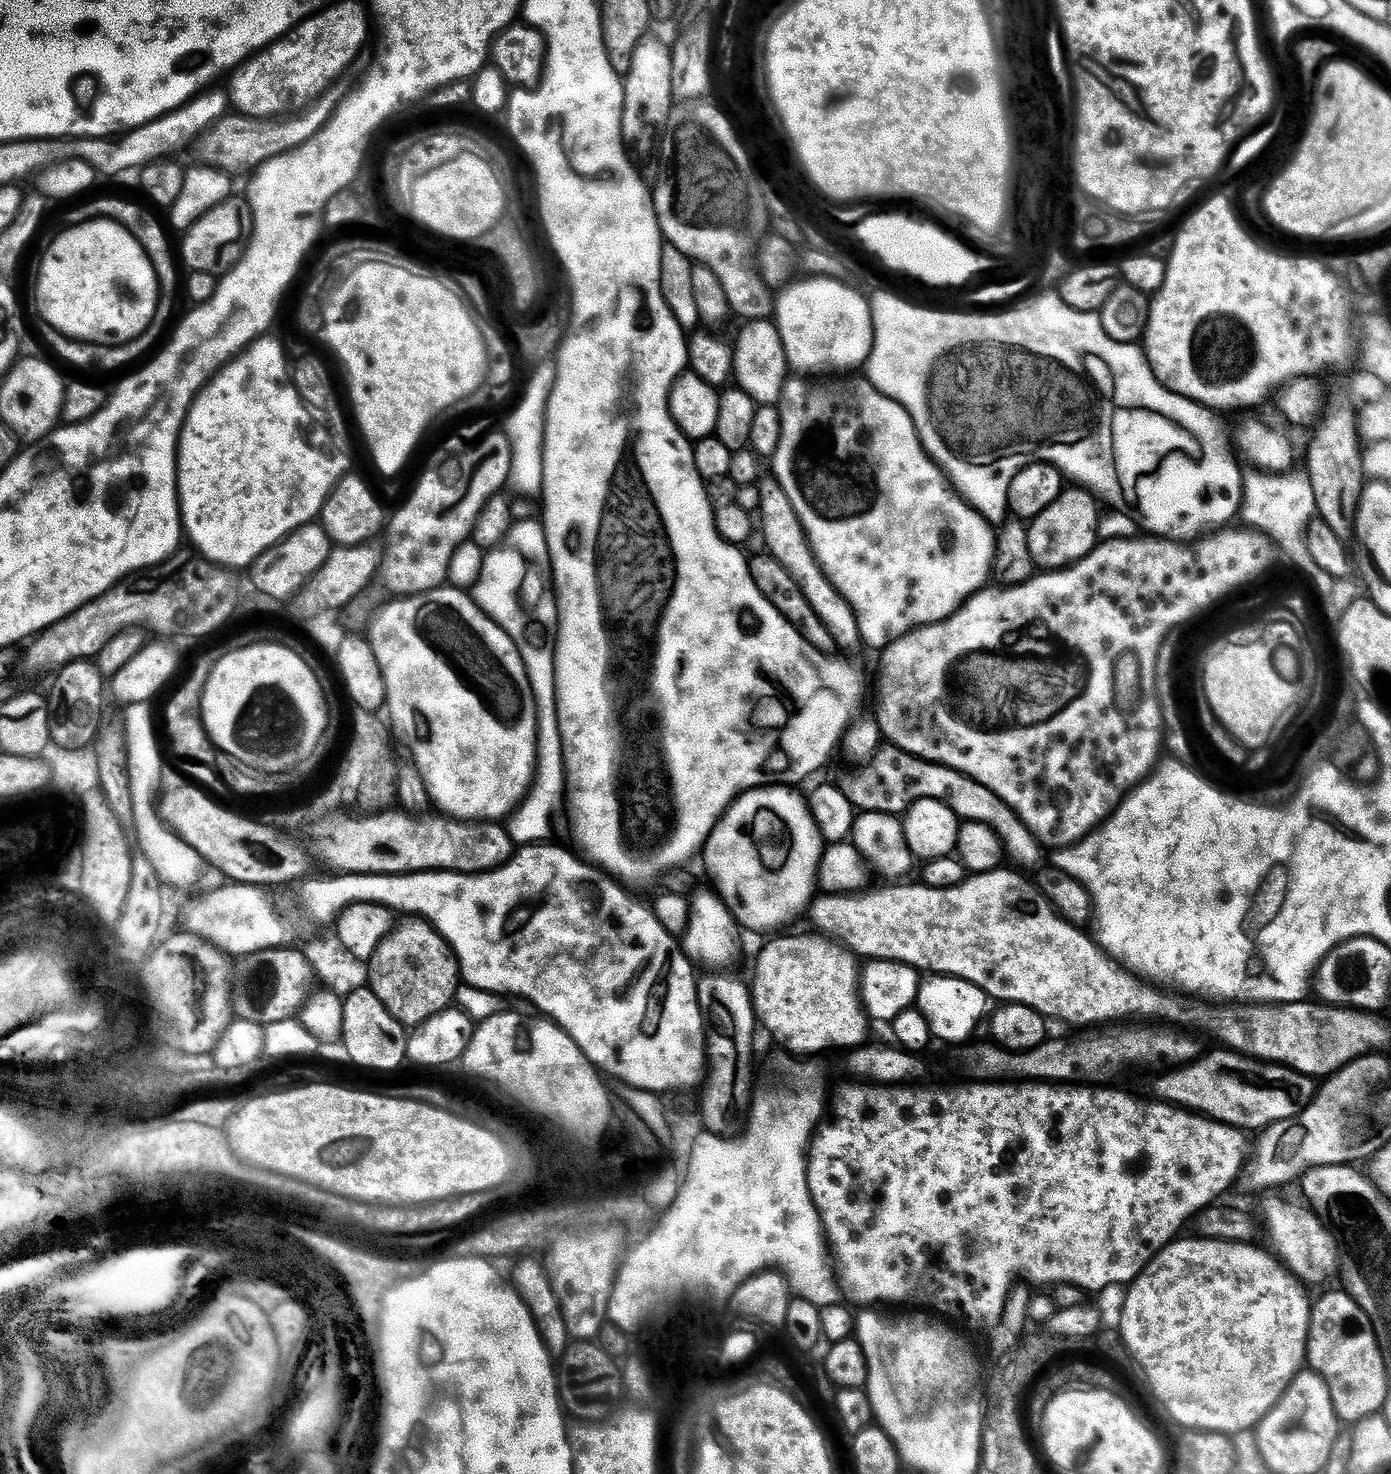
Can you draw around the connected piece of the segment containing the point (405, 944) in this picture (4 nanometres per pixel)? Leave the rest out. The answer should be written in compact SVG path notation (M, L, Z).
M408 918L405 924L397 923L372 955L368 976L371 990L388 1007L394 1017L406 1026L422 1026L436 1013L447 1009L457 999L457 989L462 984L460 962L451 945L440 931L424 918Z

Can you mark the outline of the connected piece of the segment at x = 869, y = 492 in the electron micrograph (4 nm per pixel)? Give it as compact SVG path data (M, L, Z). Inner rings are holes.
M832 378L829 379L832 380L829 382L829 384L812 384L809 386L809 388L804 389L789 387L787 391L783 393L782 411L780 413L780 442L777 446L774 463L776 463L776 470L778 472L776 473L776 478L781 483L793 504L794 510L797 512L801 526L804 528L804 532L807 536L808 543L810 543L812 547L812 554L815 556L815 563L823 569L824 575L828 577L829 583L831 583L839 595L843 597L848 607L852 608L855 612L859 629L862 633L863 643L865 645L873 644L877 650L883 650L887 648L888 645L892 643L892 641L897 640L899 636L905 636L907 632L915 632L916 629L924 628L928 624L937 624L943 620L950 619L959 608L964 607L964 603L967 602L967 600L972 599L972 597L975 596L977 592L981 591L981 589L983 589L985 585L989 583L988 575L993 575L994 565L997 563L998 536L996 532L995 534L992 533L993 525L989 523L989 521L983 516L981 516L979 512L977 512L972 506L972 504L961 495L960 492L953 490L950 487L950 480L948 484L947 478L944 477L943 470L940 469L930 457L928 457L927 450L929 449L926 447L924 441L921 440L919 431L915 428L915 424L912 421L912 416L909 412L909 409L904 408L903 405L899 403L899 401L892 399L891 396L887 396L886 394L879 392L867 378L861 378L861 380L848 379L852 378Z

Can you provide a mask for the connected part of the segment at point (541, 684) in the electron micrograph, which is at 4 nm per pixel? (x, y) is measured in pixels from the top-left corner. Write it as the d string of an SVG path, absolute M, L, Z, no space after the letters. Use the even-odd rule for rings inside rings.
M551 643L536 644L533 648L523 649L524 664L536 695L536 755L538 765L536 778L531 792L523 804L512 813L506 827L517 845L527 846L547 841L552 832L552 819L566 800L566 773L564 771L564 747L560 737L560 719L556 713L556 657Z

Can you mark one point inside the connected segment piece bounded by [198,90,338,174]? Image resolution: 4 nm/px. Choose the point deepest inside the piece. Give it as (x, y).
(236, 143)

